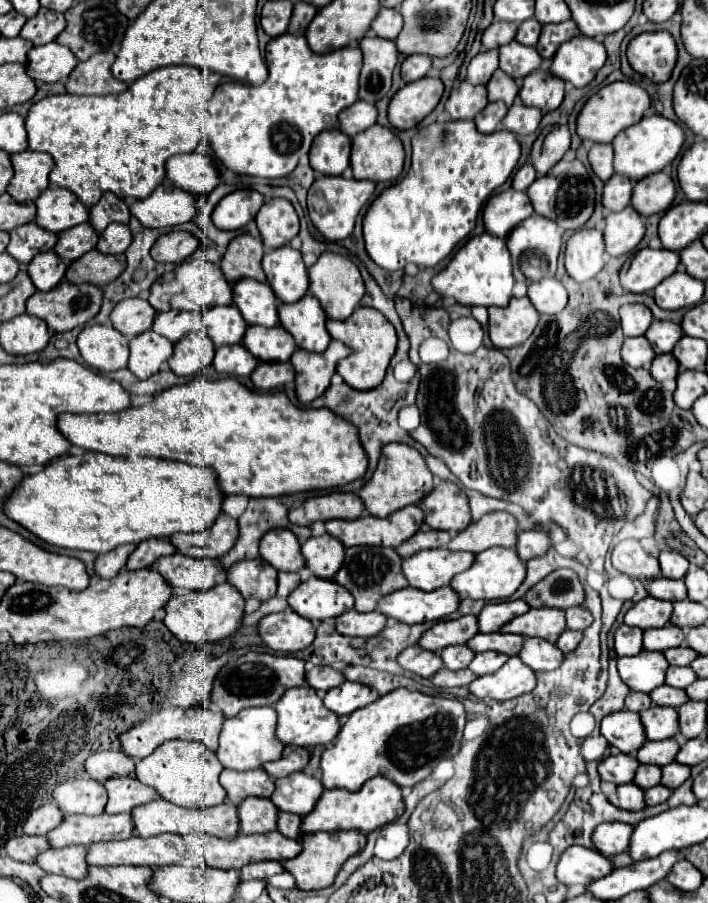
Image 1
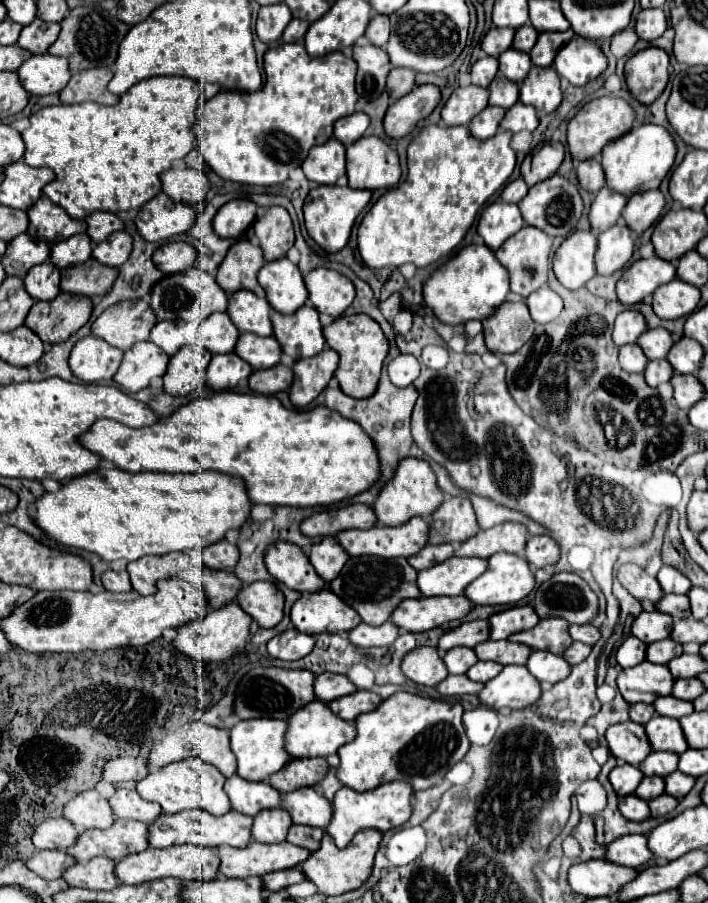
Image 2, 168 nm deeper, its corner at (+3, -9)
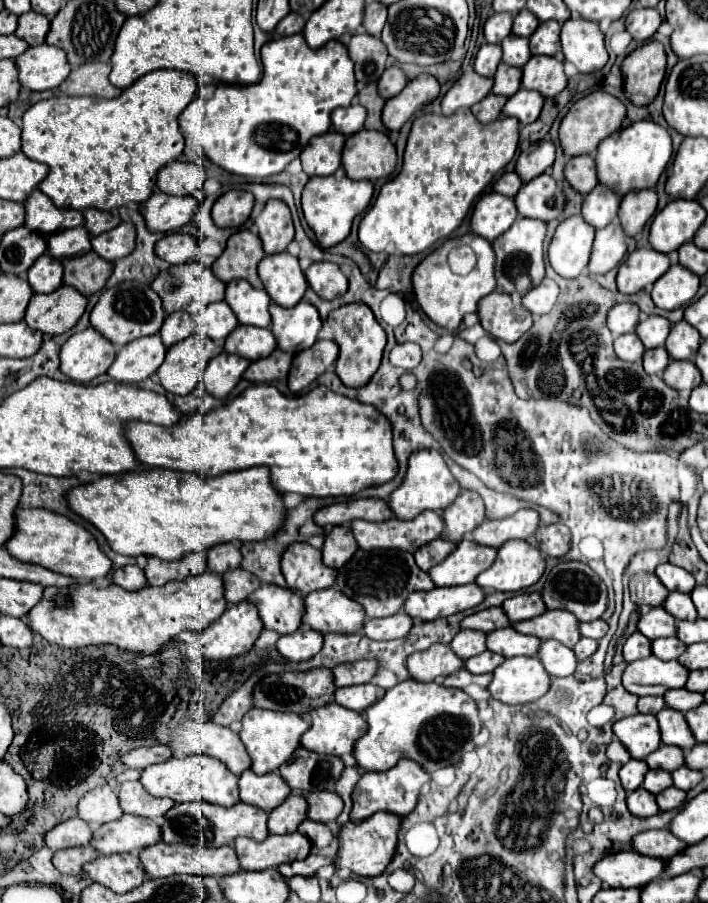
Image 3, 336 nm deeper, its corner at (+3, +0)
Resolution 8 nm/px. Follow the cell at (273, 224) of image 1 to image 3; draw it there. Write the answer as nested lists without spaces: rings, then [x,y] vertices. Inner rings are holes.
[[[270,199],[254,223],[258,227],[258,235],[268,255],[286,251],[288,243],[294,239],[290,209],[284,207],[284,203],[280,203],[278,199]]]

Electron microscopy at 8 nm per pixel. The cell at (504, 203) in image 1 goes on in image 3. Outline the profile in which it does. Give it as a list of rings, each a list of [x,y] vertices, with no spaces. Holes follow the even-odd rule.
[[[488,193],[480,197],[478,203],[474,205],[470,227],[476,235],[494,241],[514,223],[516,215],[518,211],[514,199],[504,197],[500,193]]]

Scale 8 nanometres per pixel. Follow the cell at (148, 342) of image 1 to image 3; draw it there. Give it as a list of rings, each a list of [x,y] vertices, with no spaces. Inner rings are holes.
[[[160,335],[140,337],[128,345],[124,345],[108,375],[120,383],[140,383],[162,365],[166,355],[166,347],[160,341]]]

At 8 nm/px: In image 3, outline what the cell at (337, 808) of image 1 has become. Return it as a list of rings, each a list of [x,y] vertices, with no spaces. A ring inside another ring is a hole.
[[[400,759],[400,763],[396,763],[396,767],[392,767],[390,771],[384,771],[384,773],[364,773],[352,791],[350,821],[354,821],[354,823],[364,821],[378,811],[406,817],[418,803],[420,787],[428,781],[430,781],[430,775],[422,767],[418,767],[412,759]]]

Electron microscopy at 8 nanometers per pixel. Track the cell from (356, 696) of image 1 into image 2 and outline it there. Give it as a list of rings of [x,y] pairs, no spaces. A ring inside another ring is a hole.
[[[358,690],[354,694],[344,696],[344,698],[332,700],[328,706],[336,716],[340,716],[340,718],[344,718],[348,722],[354,722],[360,714],[366,714],[366,712],[372,712],[374,708],[378,708],[380,702],[382,702],[382,698],[376,696],[374,692]]]

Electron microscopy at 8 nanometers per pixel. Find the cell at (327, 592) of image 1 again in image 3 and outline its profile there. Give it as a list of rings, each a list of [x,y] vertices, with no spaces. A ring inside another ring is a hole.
[[[334,587],[312,591],[310,595],[306,595],[304,609],[306,611],[302,615],[302,623],[320,633],[354,633],[366,619],[360,603],[348,599]]]

